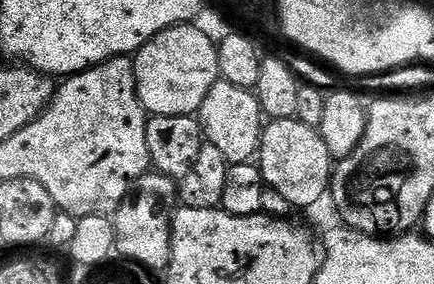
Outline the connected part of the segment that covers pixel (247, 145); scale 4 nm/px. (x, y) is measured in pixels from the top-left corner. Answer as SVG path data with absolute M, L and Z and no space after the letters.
M218 79L215 87L207 91L207 99L203 99L199 120L204 140L215 146L230 165L253 161L256 158L257 148L261 145L261 130L267 118L261 112L261 104L254 90L235 87L235 83Z

